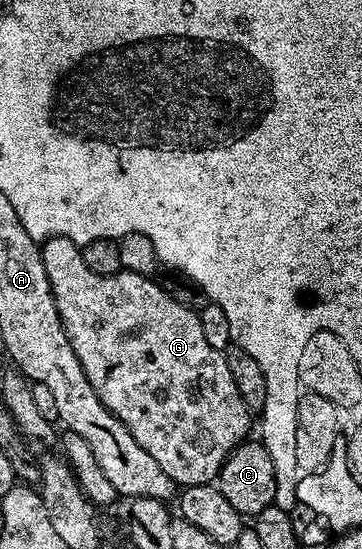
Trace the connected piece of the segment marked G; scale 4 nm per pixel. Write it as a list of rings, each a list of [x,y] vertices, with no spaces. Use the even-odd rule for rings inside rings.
[[[56,236],[43,243],[42,261],[44,262],[45,273],[48,274],[49,285],[52,286],[56,310],[62,319],[62,328],[66,331],[68,342],[80,362],[80,366],[84,370],[92,390],[96,390],[100,402],[104,402],[106,409],[117,420],[124,422],[124,426],[132,434],[132,438],[136,438],[136,442],[140,446],[144,446],[144,450],[148,450],[148,454],[152,454],[152,458],[156,458],[156,462],[160,462],[160,470],[164,470],[164,474],[168,474],[168,478],[172,478],[175,485],[189,486],[191,484],[209,484],[217,481],[222,463],[230,457],[230,453],[239,444],[243,443],[251,435],[250,416],[252,416],[252,412],[251,409],[246,407],[244,398],[240,398],[240,394],[236,390],[236,382],[232,382],[232,370],[228,370],[228,362],[224,352],[220,349],[214,349],[204,338],[199,313],[194,308],[192,310],[188,305],[181,304],[176,297],[169,296],[157,284],[157,279],[132,274],[130,271],[121,271],[115,275],[106,276],[92,272],[84,263],[79,245],[66,236]]]

